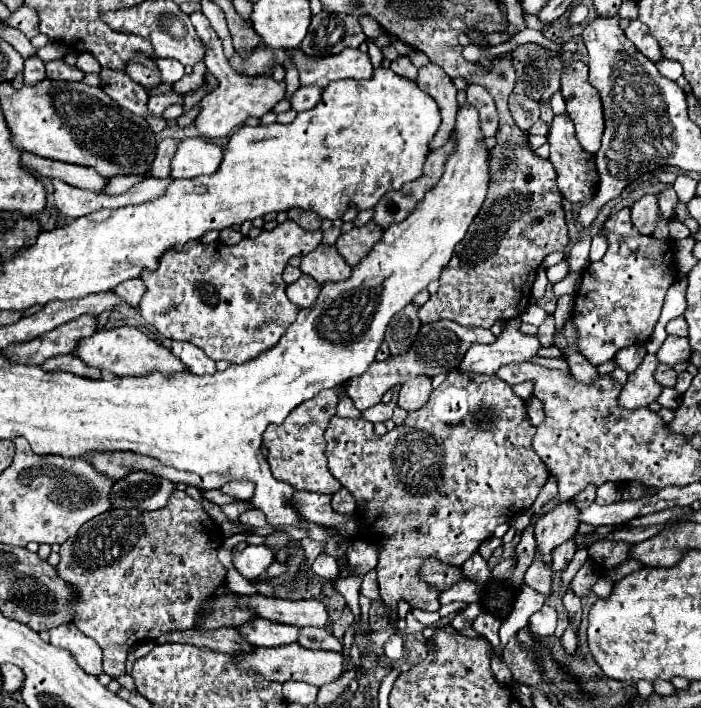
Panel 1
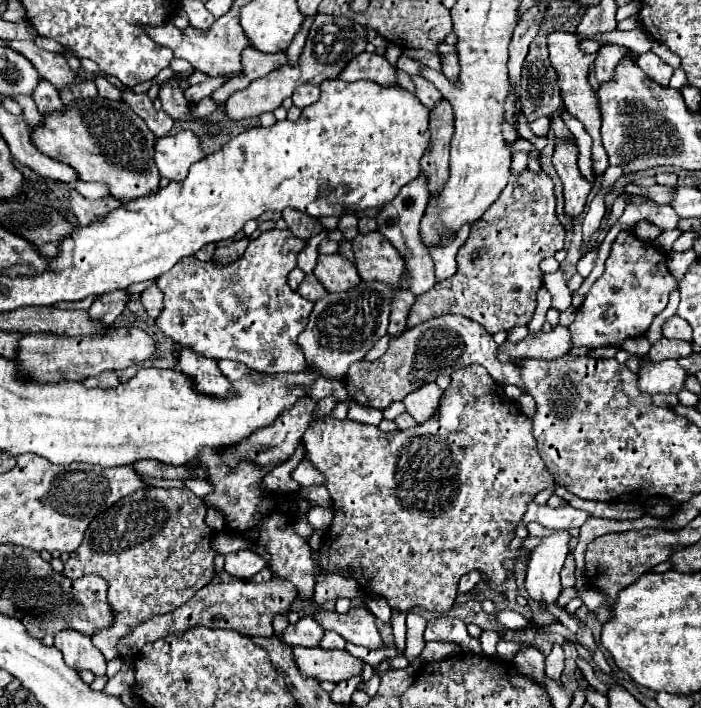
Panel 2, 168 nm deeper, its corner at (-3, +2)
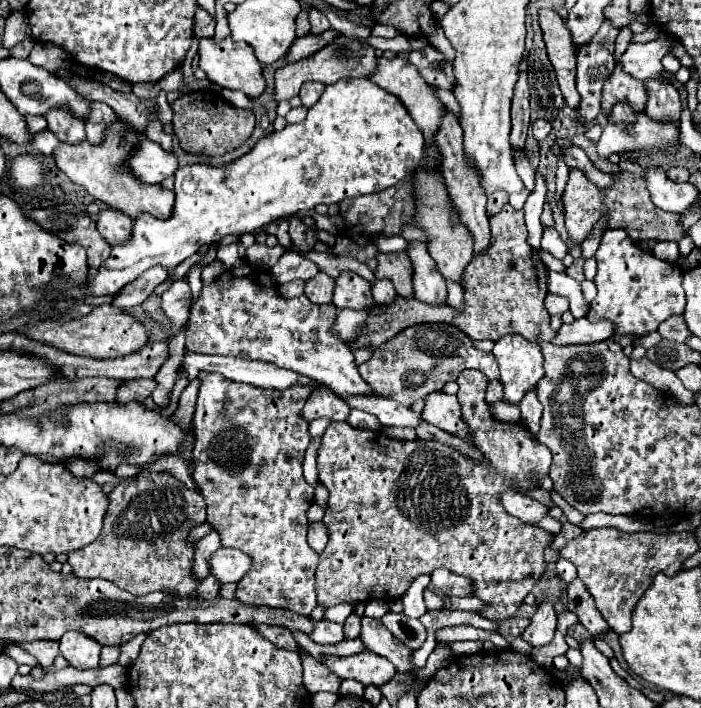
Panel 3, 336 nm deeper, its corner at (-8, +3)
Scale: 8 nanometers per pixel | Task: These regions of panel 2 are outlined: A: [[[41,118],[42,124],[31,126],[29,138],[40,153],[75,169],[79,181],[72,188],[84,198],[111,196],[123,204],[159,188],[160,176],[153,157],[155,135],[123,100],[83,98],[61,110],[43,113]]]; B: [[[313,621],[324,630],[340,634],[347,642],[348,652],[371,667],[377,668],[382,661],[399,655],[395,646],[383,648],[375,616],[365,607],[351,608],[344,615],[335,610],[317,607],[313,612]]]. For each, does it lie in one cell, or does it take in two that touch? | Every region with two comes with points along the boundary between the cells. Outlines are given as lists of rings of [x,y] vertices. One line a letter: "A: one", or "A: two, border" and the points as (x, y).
A: two, border (79, 180), (104, 182), (108, 186), (110, 195)
B: two, border (347, 642), (353, 642), (369, 648), (382, 648)

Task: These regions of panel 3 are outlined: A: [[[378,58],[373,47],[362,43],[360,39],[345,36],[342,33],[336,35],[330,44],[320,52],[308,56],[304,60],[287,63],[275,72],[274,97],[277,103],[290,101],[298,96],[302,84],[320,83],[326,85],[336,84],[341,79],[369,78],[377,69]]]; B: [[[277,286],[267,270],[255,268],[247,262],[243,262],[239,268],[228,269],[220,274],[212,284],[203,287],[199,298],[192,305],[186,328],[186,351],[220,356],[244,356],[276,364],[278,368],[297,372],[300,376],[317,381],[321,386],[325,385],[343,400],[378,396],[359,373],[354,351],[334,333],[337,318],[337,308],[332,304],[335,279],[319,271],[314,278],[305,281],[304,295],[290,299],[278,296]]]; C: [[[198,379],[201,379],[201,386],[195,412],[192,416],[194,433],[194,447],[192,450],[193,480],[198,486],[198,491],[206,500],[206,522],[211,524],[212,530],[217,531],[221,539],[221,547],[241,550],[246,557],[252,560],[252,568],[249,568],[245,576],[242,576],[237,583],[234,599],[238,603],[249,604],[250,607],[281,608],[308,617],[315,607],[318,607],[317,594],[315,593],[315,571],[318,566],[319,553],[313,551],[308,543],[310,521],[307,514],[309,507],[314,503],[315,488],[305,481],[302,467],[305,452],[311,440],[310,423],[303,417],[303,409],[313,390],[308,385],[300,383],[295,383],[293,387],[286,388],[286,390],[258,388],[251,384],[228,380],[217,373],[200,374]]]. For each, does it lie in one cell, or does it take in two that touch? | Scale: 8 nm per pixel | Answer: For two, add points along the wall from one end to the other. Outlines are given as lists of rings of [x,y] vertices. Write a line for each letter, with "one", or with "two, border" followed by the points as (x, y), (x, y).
A: one
B: two, border (303, 295), (306, 295), (314, 303), (331, 303)
C: one

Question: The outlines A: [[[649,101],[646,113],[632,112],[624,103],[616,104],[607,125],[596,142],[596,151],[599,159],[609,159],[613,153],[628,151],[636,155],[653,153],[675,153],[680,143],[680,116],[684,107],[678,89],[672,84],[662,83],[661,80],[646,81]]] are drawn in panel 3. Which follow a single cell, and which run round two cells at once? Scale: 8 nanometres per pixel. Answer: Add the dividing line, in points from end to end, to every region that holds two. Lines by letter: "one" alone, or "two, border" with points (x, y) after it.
A: two, border (646, 112), (655, 121), (674, 123), (678, 127)

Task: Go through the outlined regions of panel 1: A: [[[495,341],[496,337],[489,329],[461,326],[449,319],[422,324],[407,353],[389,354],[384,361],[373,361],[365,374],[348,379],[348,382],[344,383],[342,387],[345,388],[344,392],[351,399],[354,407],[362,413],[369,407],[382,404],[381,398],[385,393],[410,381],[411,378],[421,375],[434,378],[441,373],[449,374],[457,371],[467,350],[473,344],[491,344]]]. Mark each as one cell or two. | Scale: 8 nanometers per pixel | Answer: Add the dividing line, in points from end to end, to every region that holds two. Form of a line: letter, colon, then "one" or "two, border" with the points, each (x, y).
A: one

